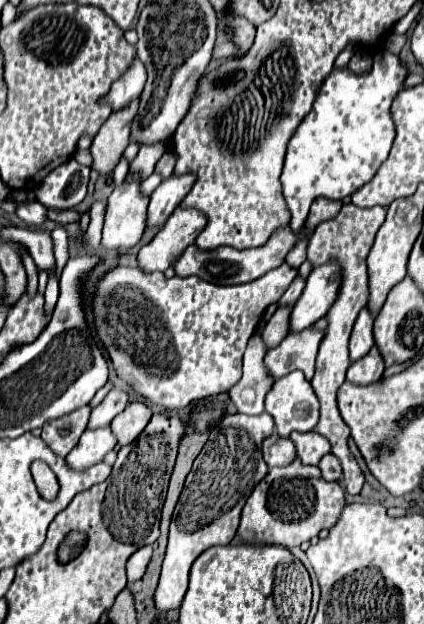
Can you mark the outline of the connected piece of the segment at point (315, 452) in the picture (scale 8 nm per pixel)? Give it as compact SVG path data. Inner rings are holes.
M292 432L290 440L294 442L296 452L298 452L298 458L300 458L302 464L316 466L322 460L322 456L330 454L328 440L324 436L320 436L318 432L306 432L306 434Z

